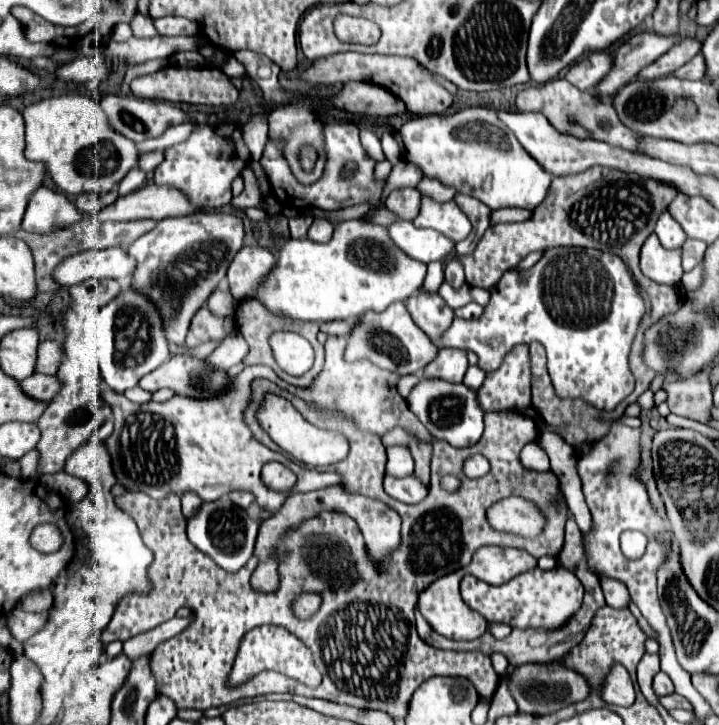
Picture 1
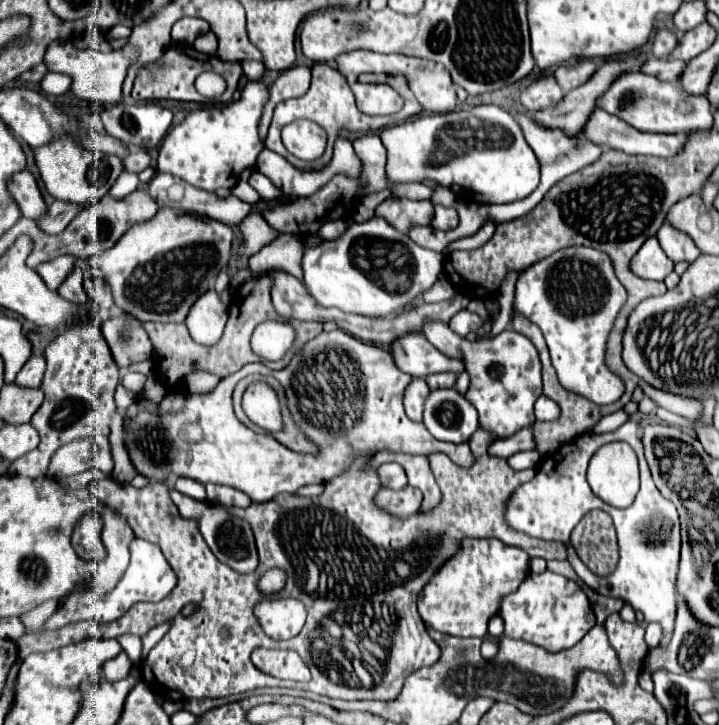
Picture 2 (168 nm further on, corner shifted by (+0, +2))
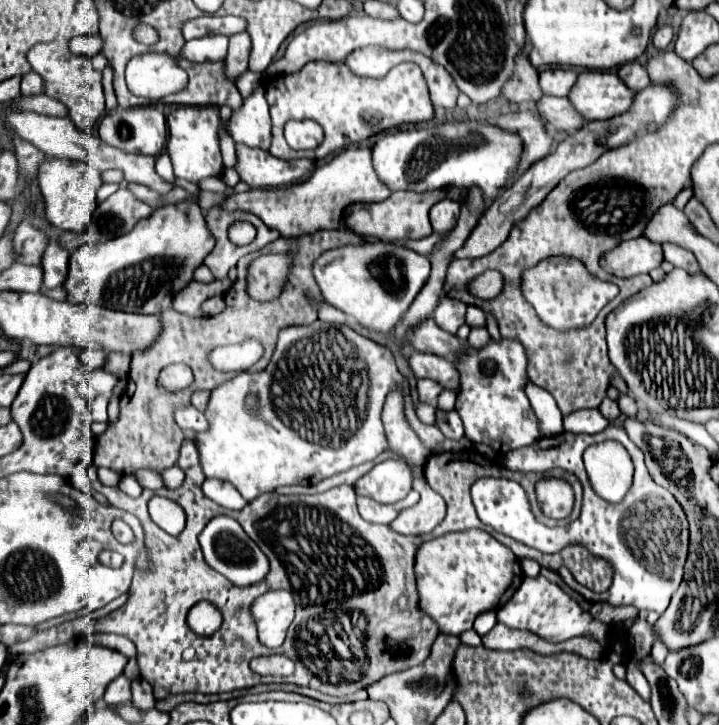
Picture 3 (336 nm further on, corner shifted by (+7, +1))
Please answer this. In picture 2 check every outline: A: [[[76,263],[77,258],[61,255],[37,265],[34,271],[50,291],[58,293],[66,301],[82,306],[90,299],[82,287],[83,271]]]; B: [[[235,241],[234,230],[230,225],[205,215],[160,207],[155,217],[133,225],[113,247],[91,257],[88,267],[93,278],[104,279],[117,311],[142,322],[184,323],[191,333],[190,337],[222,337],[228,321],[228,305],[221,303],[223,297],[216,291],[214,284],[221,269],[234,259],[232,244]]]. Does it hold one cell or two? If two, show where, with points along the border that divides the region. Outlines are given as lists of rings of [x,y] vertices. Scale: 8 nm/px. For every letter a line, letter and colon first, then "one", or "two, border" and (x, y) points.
A: two, border (76, 265), (58, 285), (56, 291)
B: two, border (213, 288), (206, 290), (192, 304), (184, 318), (184, 322)

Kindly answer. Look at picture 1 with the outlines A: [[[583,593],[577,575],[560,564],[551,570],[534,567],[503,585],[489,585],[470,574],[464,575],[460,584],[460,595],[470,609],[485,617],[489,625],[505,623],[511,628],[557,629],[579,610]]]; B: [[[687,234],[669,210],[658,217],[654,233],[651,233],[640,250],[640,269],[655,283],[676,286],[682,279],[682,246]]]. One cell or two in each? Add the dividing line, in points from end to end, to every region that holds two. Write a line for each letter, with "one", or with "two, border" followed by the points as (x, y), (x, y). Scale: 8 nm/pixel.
A: one
B: two, border (654, 231), (657, 239), (665, 247), (681, 248)

